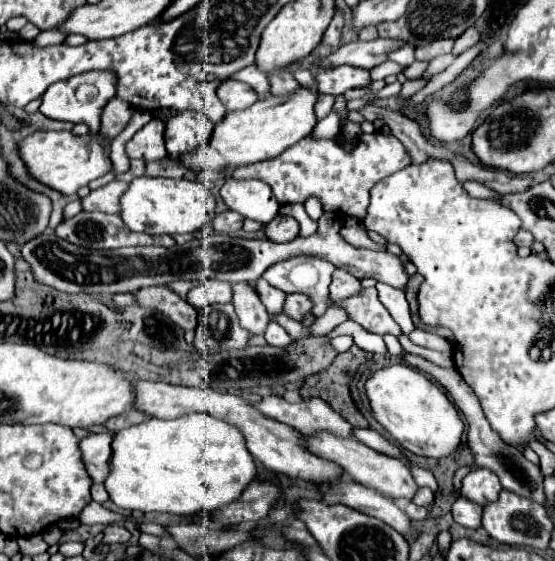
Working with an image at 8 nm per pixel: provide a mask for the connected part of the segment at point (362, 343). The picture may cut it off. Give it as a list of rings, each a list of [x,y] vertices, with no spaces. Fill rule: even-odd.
[[[344,321],[342,325],[334,327],[326,337],[332,339],[336,335],[350,335],[354,339],[354,343],[364,351],[370,351],[370,353],[376,353],[376,355],[386,353],[386,343],[384,343],[384,339],[380,335],[364,331],[364,327],[352,323],[352,321]]]

